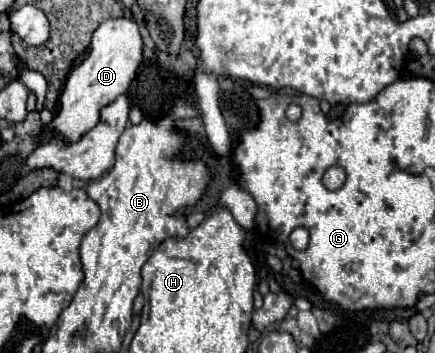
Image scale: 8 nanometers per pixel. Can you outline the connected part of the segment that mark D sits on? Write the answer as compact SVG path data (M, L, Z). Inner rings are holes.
M110 18L102 22L96 32L92 34L90 52L84 58L82 64L78 64L64 86L64 92L60 96L60 110L54 114L54 118L40 128L36 134L38 144L42 140L54 140L56 136L62 138L66 144L78 142L88 130L96 126L100 120L100 112L104 106L114 102L120 94L124 94L130 86L130 82L136 76L136 70L142 62L142 38L138 32L136 20L128 18Z

